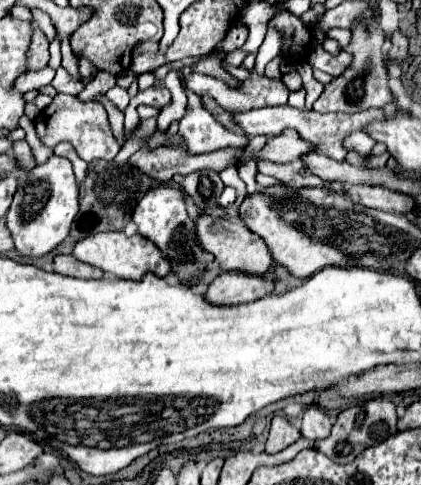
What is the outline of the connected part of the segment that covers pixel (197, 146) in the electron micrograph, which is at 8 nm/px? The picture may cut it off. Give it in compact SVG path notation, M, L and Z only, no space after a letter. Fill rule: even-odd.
M184 87L188 97L188 107L184 117L180 119L178 135L184 139L180 147L188 151L188 155L202 155L208 151L218 151L224 147L244 147L248 143L246 137L234 135L224 129L200 103L198 95L192 95L188 87Z

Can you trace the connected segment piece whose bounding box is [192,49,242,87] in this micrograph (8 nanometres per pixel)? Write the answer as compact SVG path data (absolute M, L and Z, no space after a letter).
M214 49L206 59L194 61L194 63L192 63L192 71L194 71L194 73L202 73L202 75L212 75L212 77L216 77L216 79L228 83L230 87L240 87L242 83L240 83L236 77L232 77L232 75L222 67L222 59L218 57L220 53L222 53L220 49Z

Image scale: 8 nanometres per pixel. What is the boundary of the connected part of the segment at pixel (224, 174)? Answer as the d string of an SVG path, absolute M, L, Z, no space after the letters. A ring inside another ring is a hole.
M226 167L226 169L220 171L218 175L220 175L220 179L222 179L226 185L232 185L232 187L236 189L236 193L238 193L238 199L236 199L236 201L242 201L242 199L246 197L246 185L244 185L244 181L238 177L236 167Z

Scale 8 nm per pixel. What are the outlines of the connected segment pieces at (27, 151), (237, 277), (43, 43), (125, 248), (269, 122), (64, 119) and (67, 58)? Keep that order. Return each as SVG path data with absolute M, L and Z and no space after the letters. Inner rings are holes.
M14 141L14 145L12 145L12 157L16 159L18 167L24 173L28 173L28 169L32 169L36 165L34 155L32 155L32 147L26 141Z
M224 273L210 283L204 297L212 305L232 307L232 305L256 301L268 295L272 287L274 287L274 281L266 277L246 275L246 273Z
M32 23L32 41L28 47L28 55L26 55L26 63L28 63L28 71L38 71L44 69L48 65L50 53L48 53L48 39L44 35L44 31Z
M122 231L90 233L74 245L72 255L82 263L102 269L108 275L114 275L114 277L121 279L132 279L132 281L140 281L146 273L154 273L158 277L164 277L170 271L170 263L162 257L162 253L154 247L154 243L150 243L148 239L144 239L138 233L132 239L126 237Z
M290 105L284 107L264 107L264 109L252 109L246 113L238 113L238 123L240 127L250 135L280 135L284 133L284 129L294 129L298 131L306 143L314 145L316 153L328 155L330 159L336 161L344 161L348 155L348 149L344 147L344 139L354 133L354 131L362 131L368 123L372 121L384 121L386 113L382 109L366 109L360 111L356 115L346 115L346 113L316 113L316 111L306 111L306 109L294 109Z
M58 93L52 101L52 105L48 109L44 109L38 117L36 117L36 133L38 139L46 145L46 147L56 147L60 141L68 141L72 143L72 147L76 149L78 157L84 159L86 163L94 161L94 159L106 159L112 161L116 157L114 151L114 135L110 129L110 121L108 115L104 111L104 105L100 101L88 101L82 103L78 97L72 95L62 95Z
M68 37L66 39L62 39L62 67L74 77L74 79L82 79L82 75L80 75L80 71L78 71L78 59L76 59L76 55L72 53L72 49L70 49L70 41L68 41Z

